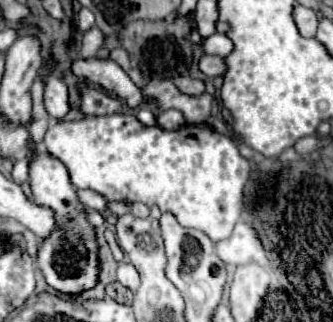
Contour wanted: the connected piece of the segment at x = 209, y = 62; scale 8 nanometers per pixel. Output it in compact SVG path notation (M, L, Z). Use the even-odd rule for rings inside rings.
M202 55L198 61L198 69L206 75L206 77L216 77L216 73L226 71L224 59L216 57L216 55Z

